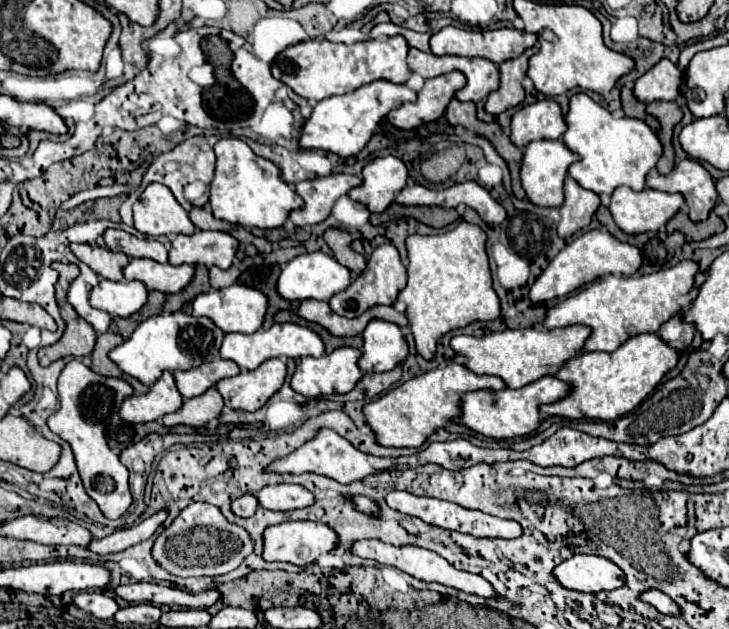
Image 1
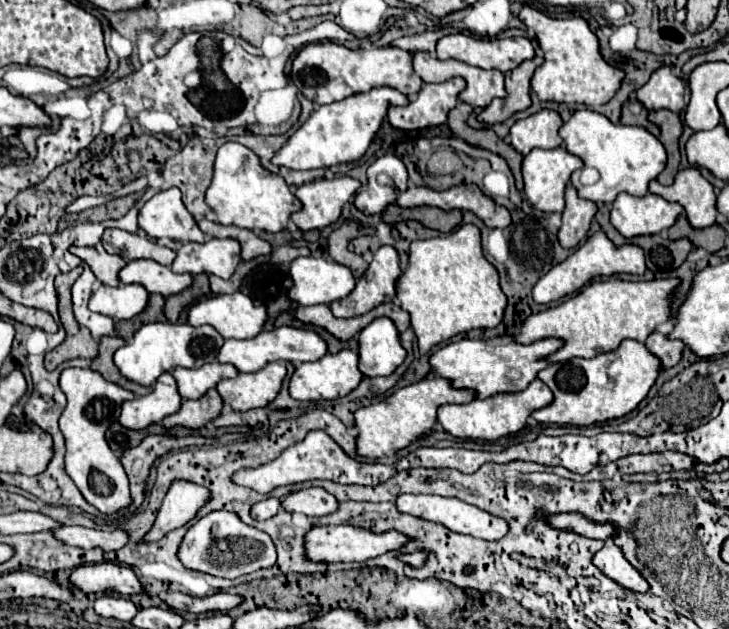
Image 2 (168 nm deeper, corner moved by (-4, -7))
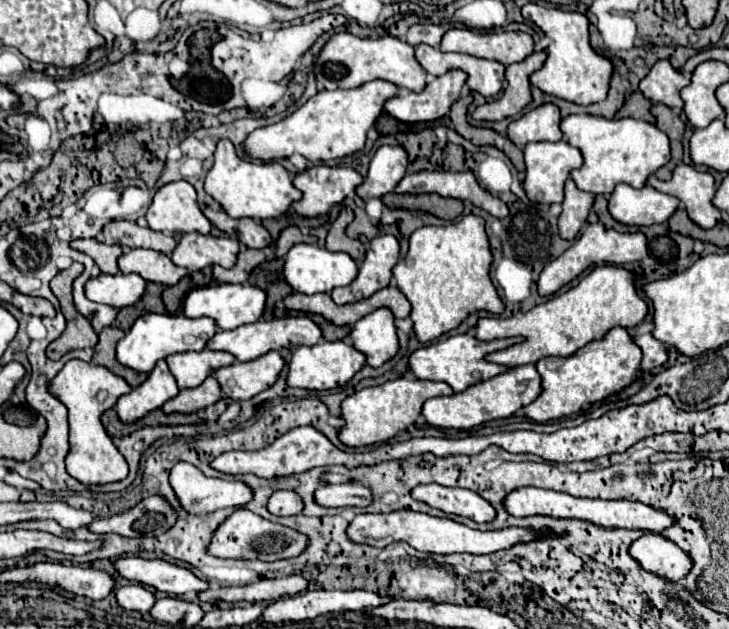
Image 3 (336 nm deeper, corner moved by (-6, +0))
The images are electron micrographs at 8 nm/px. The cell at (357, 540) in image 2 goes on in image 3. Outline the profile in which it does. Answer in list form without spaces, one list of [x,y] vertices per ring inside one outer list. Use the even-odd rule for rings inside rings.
[[[393,511],[385,515],[355,515],[355,519],[347,527],[347,537],[353,543],[359,545],[371,545],[371,547],[387,547],[395,541],[405,541],[417,551],[429,551],[429,553],[475,553],[475,555],[487,555],[499,549],[513,547],[515,543],[531,541],[537,533],[533,529],[519,529],[509,527],[501,531],[475,531],[461,523],[455,523],[451,519],[439,519],[425,513],[413,513],[413,511]]]

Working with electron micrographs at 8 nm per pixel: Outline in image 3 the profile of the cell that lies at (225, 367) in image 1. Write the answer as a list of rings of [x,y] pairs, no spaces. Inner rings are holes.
[[[203,349],[199,353],[195,351],[177,353],[177,355],[167,357],[165,361],[177,379],[179,389],[193,389],[193,387],[199,387],[217,369],[233,365],[235,357],[225,351]]]

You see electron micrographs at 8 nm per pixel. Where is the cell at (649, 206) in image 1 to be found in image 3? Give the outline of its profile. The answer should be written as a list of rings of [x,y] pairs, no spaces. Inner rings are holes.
[[[619,183],[609,197],[609,213],[615,221],[625,225],[653,225],[665,223],[677,209],[679,199],[665,195],[651,185],[635,189],[627,183]]]

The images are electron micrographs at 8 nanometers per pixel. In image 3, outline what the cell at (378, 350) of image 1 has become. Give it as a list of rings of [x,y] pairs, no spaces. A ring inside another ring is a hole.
[[[385,307],[359,319],[353,325],[349,337],[353,341],[353,347],[367,355],[367,365],[371,367],[381,367],[399,351],[393,313]]]

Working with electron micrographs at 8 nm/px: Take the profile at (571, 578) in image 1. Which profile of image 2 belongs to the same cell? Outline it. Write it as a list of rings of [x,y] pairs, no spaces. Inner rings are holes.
[[[607,540],[605,546],[595,554],[593,562],[595,562],[595,566],[601,568],[603,574],[613,578],[621,586],[625,586],[629,590],[637,590],[637,592],[647,592],[649,590],[649,582],[641,576],[641,572],[637,568],[633,568],[625,560],[621,548],[617,548],[611,540]]]

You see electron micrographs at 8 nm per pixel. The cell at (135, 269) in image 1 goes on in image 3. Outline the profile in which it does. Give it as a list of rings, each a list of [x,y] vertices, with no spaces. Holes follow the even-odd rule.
[[[125,249],[119,259],[121,273],[137,273],[145,281],[161,283],[161,285],[177,285],[189,271],[177,267],[167,255],[151,249]]]

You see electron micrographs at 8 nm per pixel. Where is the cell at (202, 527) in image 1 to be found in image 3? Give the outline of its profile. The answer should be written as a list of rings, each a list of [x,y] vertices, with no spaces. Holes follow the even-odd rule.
[[[239,507],[235,509],[211,535],[211,541],[207,545],[207,553],[221,559],[261,559],[261,561],[277,561],[277,559],[289,559],[297,557],[307,545],[307,537],[301,533],[287,529],[285,525],[271,523],[253,511]]]

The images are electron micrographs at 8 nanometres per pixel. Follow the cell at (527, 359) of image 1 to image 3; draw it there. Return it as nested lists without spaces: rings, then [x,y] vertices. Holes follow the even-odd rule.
[[[453,335],[453,337],[447,337],[439,343],[429,343],[421,349],[417,349],[411,357],[409,357],[409,369],[415,373],[417,379],[429,379],[429,381],[443,381],[447,385],[453,387],[455,393],[461,393],[465,391],[467,387],[471,385],[477,385],[481,381],[487,381],[495,375],[501,375],[505,371],[509,371],[511,367],[507,365],[497,365],[497,363],[491,363],[485,359],[487,353],[493,353],[493,351],[501,351],[501,349],[507,349],[515,343],[521,343],[525,341],[523,337],[509,337],[509,339],[495,339],[495,341],[479,341],[475,339],[473,335]]]

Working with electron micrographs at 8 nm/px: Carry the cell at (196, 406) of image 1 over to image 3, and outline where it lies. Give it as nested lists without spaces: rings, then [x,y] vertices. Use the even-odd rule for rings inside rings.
[[[211,375],[199,387],[195,387],[195,389],[183,389],[175,399],[167,401],[161,409],[167,415],[171,415],[171,413],[189,415],[189,413],[197,413],[197,411],[201,411],[201,409],[217,403],[219,399],[221,399],[219,383]]]

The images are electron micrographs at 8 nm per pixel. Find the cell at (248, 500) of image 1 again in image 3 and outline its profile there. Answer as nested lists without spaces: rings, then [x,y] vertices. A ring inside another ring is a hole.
[[[275,491],[267,501],[267,511],[273,515],[297,515],[303,509],[299,495],[291,491]]]

